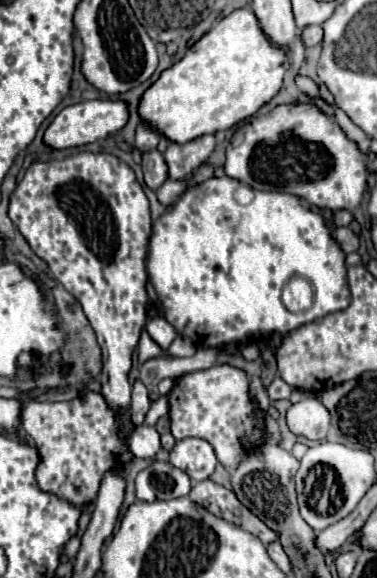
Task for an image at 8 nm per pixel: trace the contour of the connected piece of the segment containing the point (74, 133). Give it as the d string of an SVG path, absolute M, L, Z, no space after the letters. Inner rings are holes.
M96 98L96 100L84 100L72 106L66 106L48 126L44 134L44 142L52 148L70 148L70 146L82 146L96 140L104 140L108 136L114 136L128 124L130 112L128 104L124 100L110 100L110 98Z

